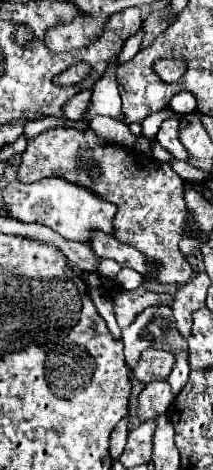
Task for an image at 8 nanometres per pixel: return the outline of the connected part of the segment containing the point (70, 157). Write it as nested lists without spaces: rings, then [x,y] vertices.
[[[50,128],[36,138],[28,140],[26,150],[22,152],[22,164],[18,168],[20,182],[36,182],[46,176],[66,176],[76,184],[88,186],[92,192],[102,196],[108,202],[116,202],[118,212],[114,216],[114,236],[122,244],[134,246],[138,252],[146,256],[146,260],[156,268],[154,280],[160,284],[186,284],[190,280],[192,268],[186,258],[180,254],[179,242],[182,236],[182,220],[186,218],[186,202],[182,200],[182,184],[184,180],[168,166],[154,158],[142,158],[136,152],[120,144],[98,144],[94,132],[82,132],[78,128]]]

